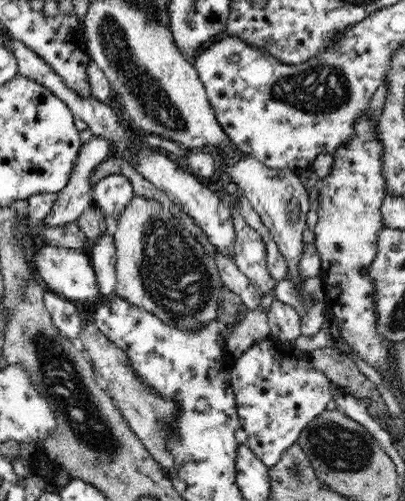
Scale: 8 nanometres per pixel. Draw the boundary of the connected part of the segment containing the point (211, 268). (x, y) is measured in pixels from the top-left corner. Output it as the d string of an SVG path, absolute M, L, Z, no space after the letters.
M134 194L132 201L124 207L124 211L118 217L117 229L113 236L117 257L117 283L114 295L123 297L140 310L156 314L164 324L188 332L196 332L217 320L223 285L218 266L214 258L206 254L196 236L159 201Z

